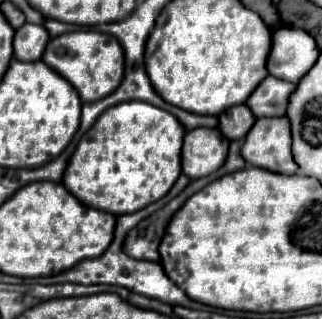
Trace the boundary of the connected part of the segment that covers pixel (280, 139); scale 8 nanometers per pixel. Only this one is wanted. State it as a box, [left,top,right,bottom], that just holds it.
[241,117,297,173]

